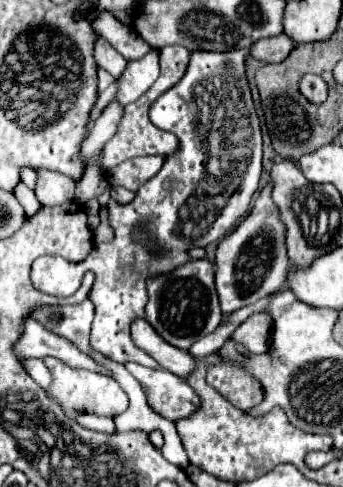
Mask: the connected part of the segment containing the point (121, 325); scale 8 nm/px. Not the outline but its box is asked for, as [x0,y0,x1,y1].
[81,50,263,370]

